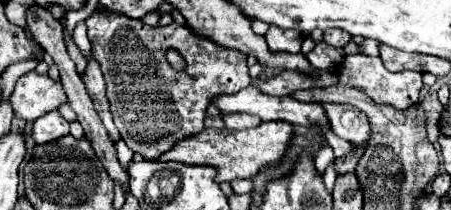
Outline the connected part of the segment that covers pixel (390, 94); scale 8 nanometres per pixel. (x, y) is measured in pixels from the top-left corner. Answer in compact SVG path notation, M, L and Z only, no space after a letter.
M356 53L356 55L350 55L342 61L342 65L340 65L340 83L360 85L360 89L364 89L374 101L394 105L396 109L406 109L406 107L410 107L412 103L418 101L418 93L420 93L420 87L422 87L422 75L412 73L412 71L392 73L382 65L380 57L368 57L368 55Z

